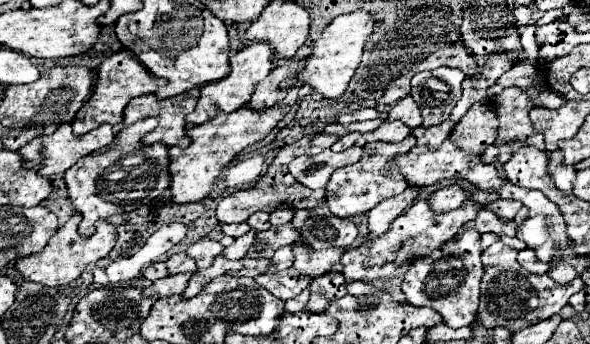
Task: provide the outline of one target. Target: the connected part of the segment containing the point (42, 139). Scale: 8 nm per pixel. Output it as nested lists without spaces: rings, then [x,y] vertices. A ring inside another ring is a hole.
[[[62,124],[62,126],[58,126],[58,130],[52,136],[38,136],[20,150],[22,166],[34,168],[38,172],[38,176],[44,176],[48,180],[56,180],[68,168],[72,168],[80,158],[108,146],[112,140],[114,140],[114,128],[110,124],[102,124],[102,126],[90,130],[88,134],[82,134],[82,136],[74,136],[70,124]]]

